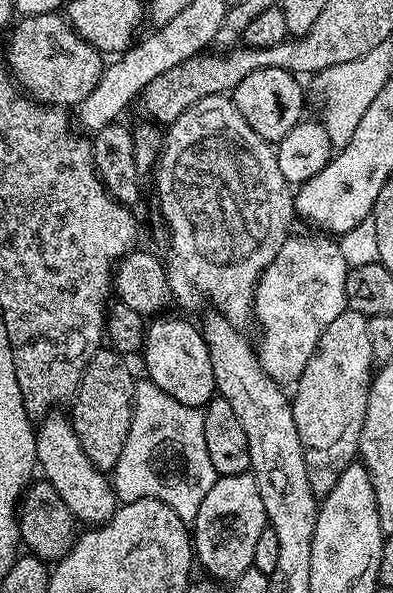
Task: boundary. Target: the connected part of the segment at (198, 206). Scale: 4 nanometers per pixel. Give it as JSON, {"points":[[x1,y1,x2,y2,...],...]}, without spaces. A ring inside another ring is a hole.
{"points":[[226,94,204,96,199,102,192,104,192,108,185,110,176,121,169,123,162,143,162,155,158,158,158,165,152,171,152,177,154,177,154,190,158,193,158,210,162,213,163,220,166,221,167,232,170,233,171,258,166,258,164,263,173,301,177,304,179,302,186,310,194,310,207,298,214,305,211,307,217,313,224,315,233,326,245,327,245,322,249,323,252,318,254,289,258,287,258,278,266,271,268,264,272,264,272,260,276,260,276,252,280,252,280,248,292,233,290,225,296,222,294,212,295,191,292,189,291,183,286,182,280,172,275,147,271,143,265,142,256,132,252,132,248,120,244,120,244,116,240,116,233,97]]}

